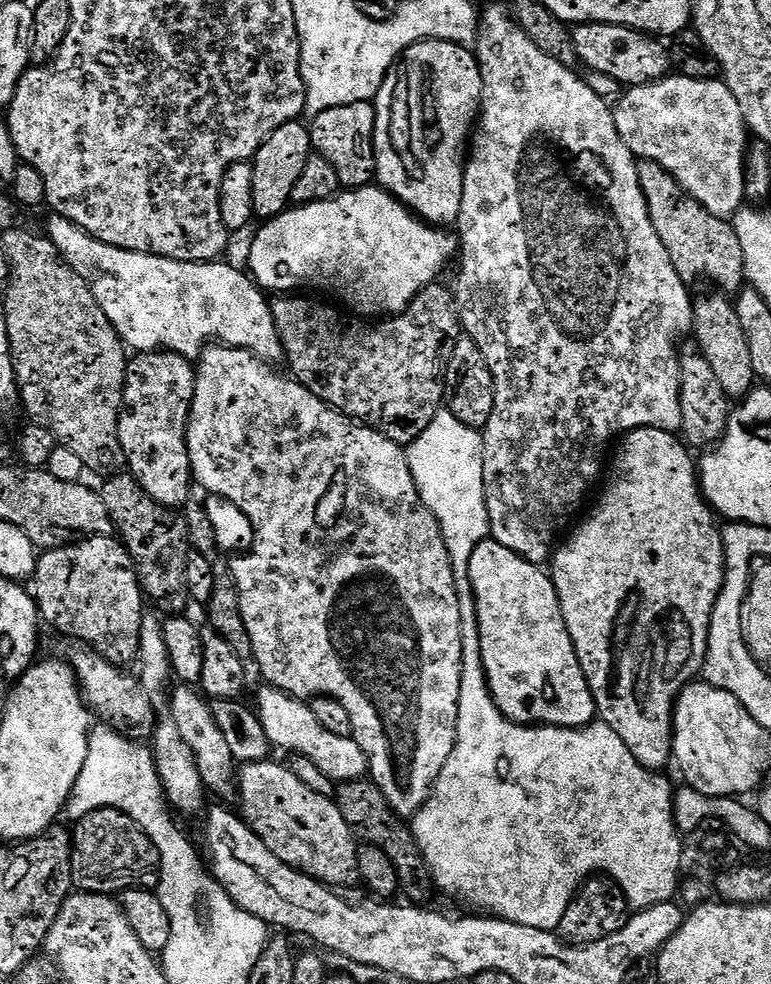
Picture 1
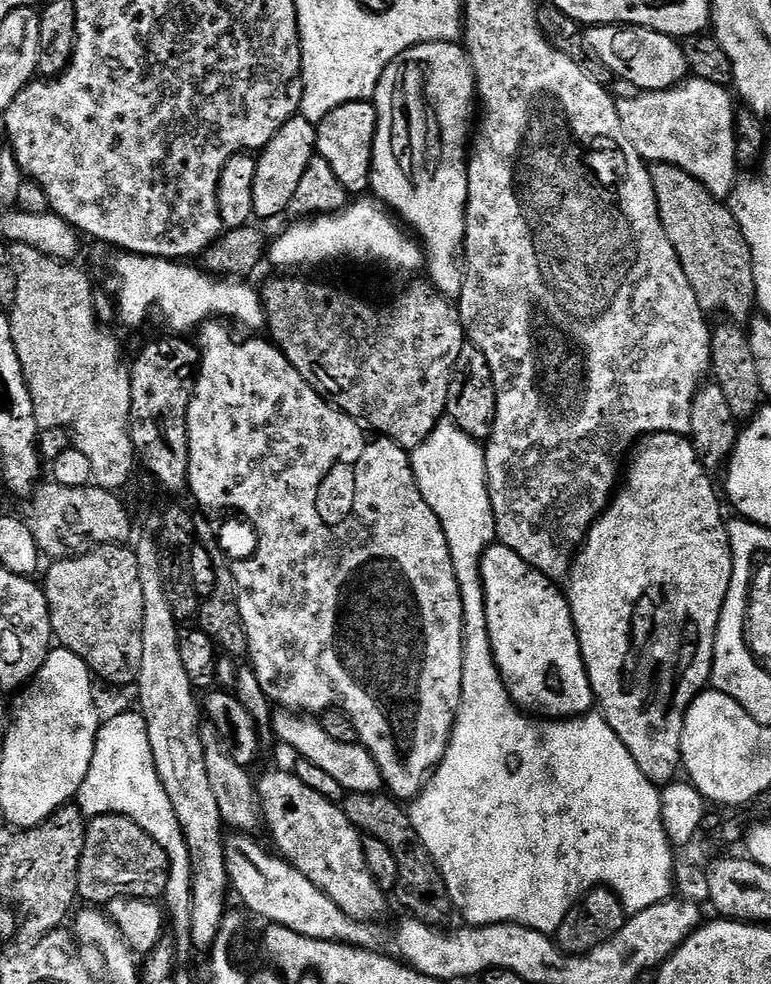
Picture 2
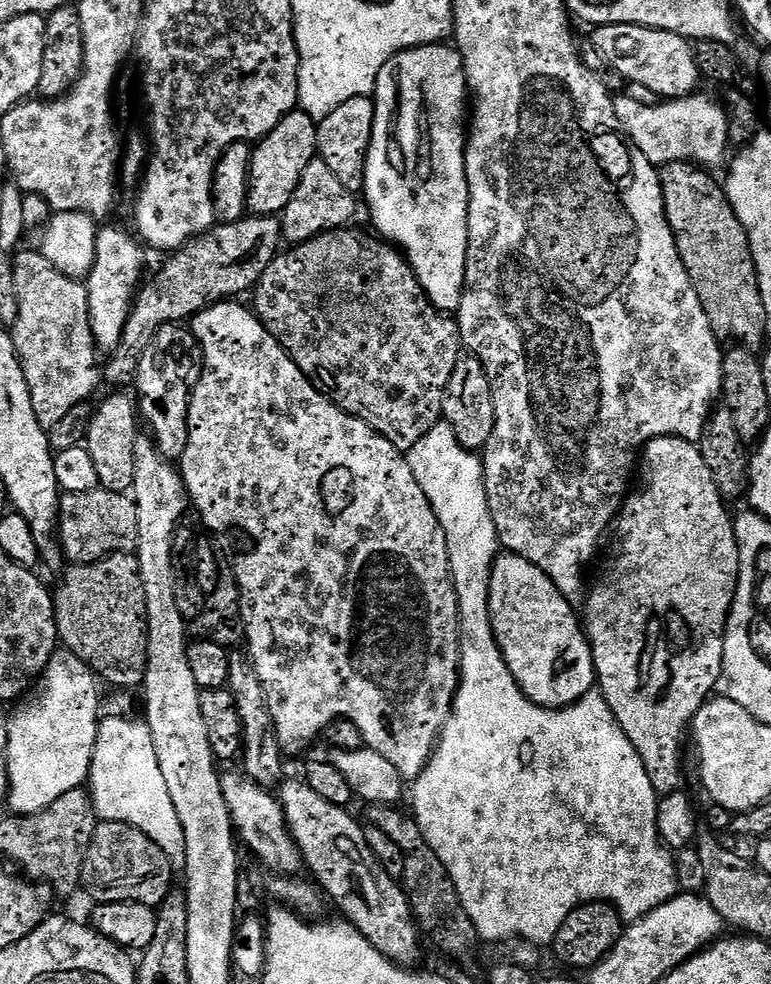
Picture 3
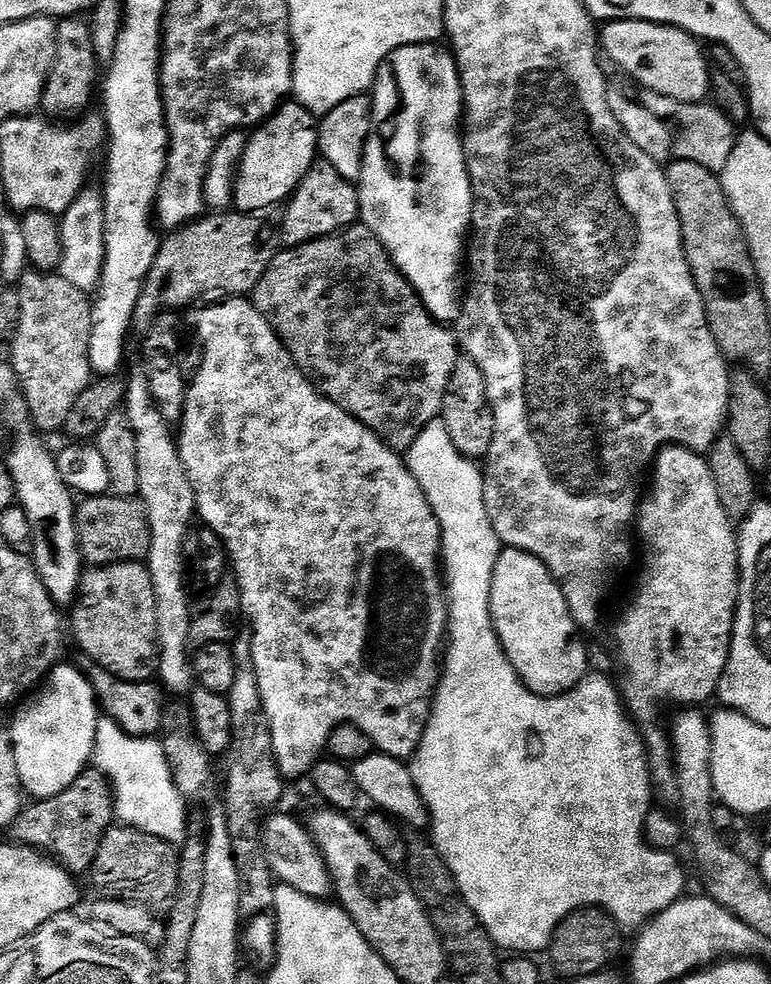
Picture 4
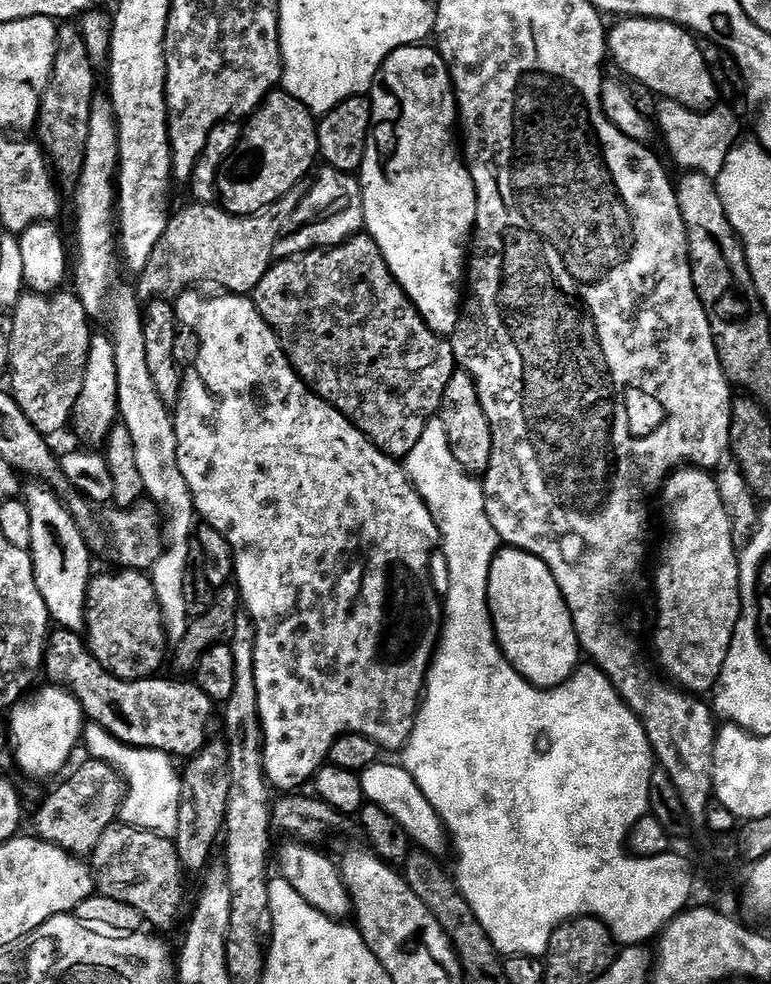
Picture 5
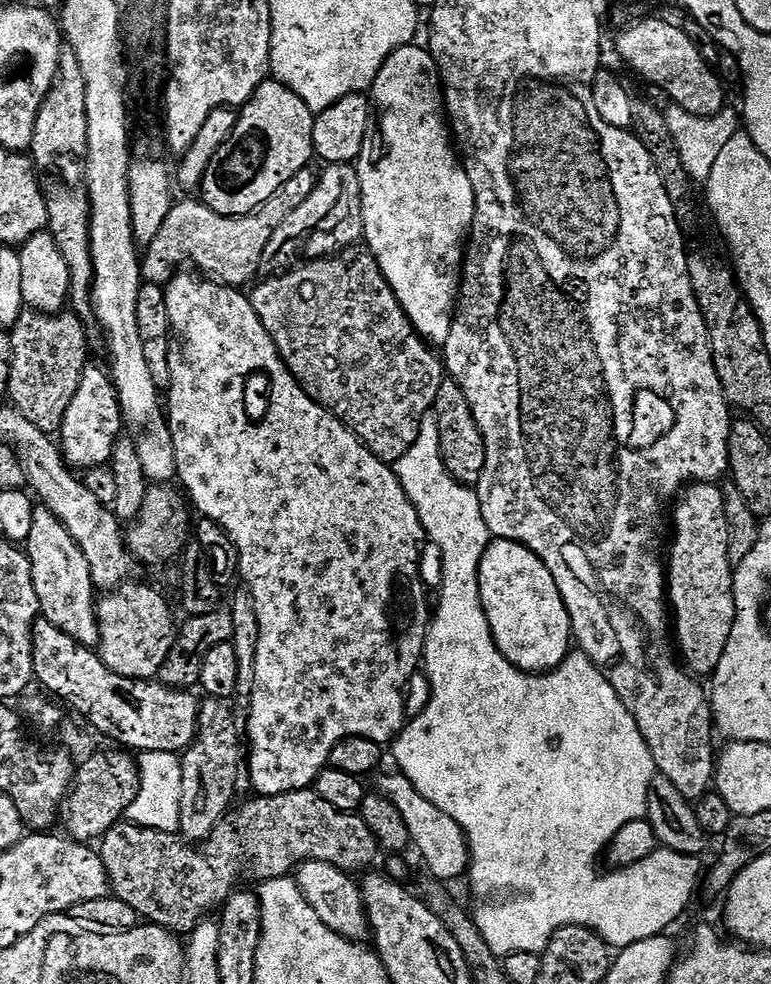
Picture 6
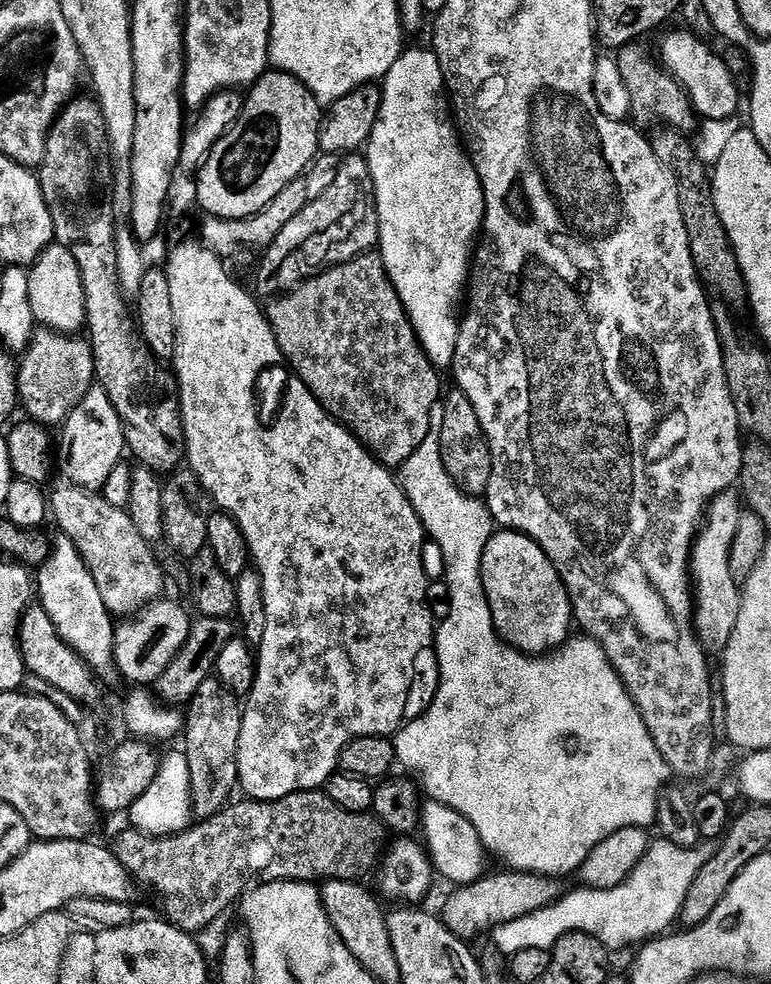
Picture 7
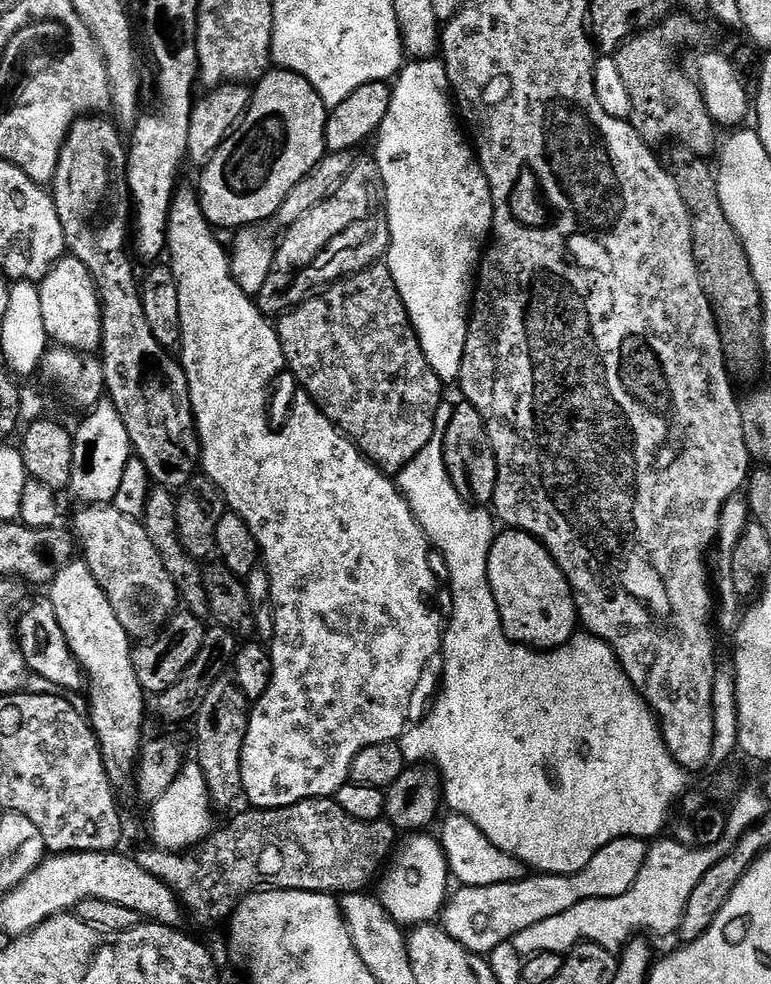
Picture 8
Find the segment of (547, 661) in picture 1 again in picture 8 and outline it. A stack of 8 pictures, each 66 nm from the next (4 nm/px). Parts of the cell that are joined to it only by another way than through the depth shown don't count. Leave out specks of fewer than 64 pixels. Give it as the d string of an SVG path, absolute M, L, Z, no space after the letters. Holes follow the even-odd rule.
M504 530L492 542L488 581L498 602L504 632L515 642L533 650L561 648L578 628L576 598L554 558L529 532Z

